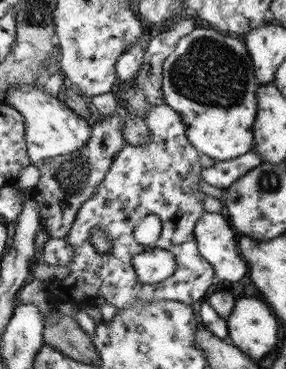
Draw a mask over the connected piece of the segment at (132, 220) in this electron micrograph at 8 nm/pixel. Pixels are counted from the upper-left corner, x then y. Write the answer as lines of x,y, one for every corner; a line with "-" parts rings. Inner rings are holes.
167,103
148,108
148,114
144,119
149,129
149,141
141,146
127,145
116,154
116,158
107,171
106,178
97,188
93,198
82,204
78,212
77,222
70,228
66,241
73,247
73,258
66,264
69,266
69,276
63,280
48,281
49,299
51,303
71,302
82,305
81,302
89,302
89,305
101,306
101,304
113,304
116,310
127,308
134,303
136,298
144,302
152,300
175,300
182,303
193,304
197,300
206,300
207,290
217,277
213,265
202,255
194,236
194,228
205,211
203,200
206,194
201,191
202,167
199,162
200,153
190,144
186,137
186,125
182,115
175,112
-
149,215
157,215
162,222
159,238
151,245
139,244
134,237
134,230
139,220
-
93,229
103,229
110,238
110,250
97,252
90,241
-
149,248
167,249
175,257
177,268
171,277
156,284
142,284
137,279
137,274
132,265
132,258

